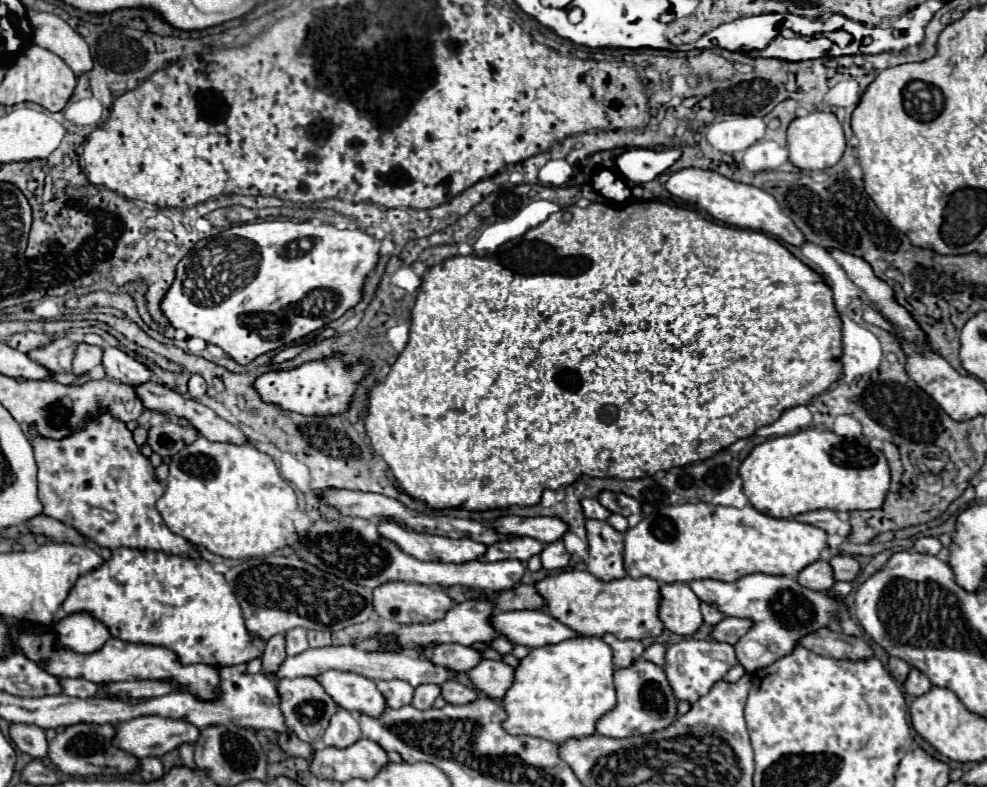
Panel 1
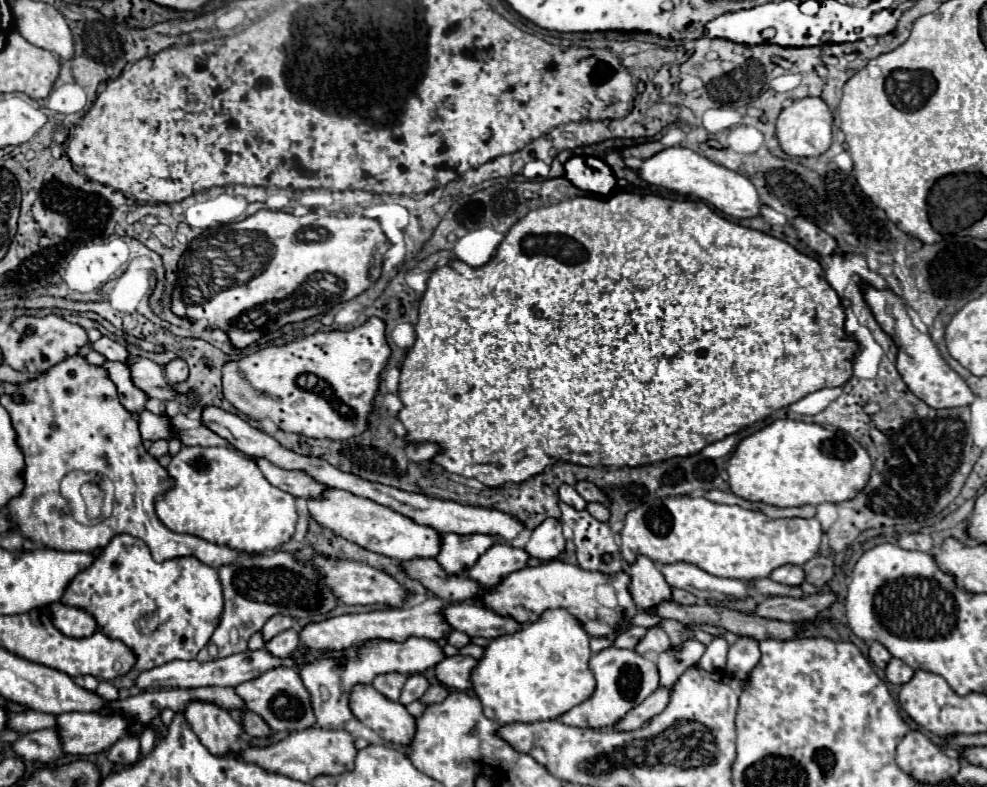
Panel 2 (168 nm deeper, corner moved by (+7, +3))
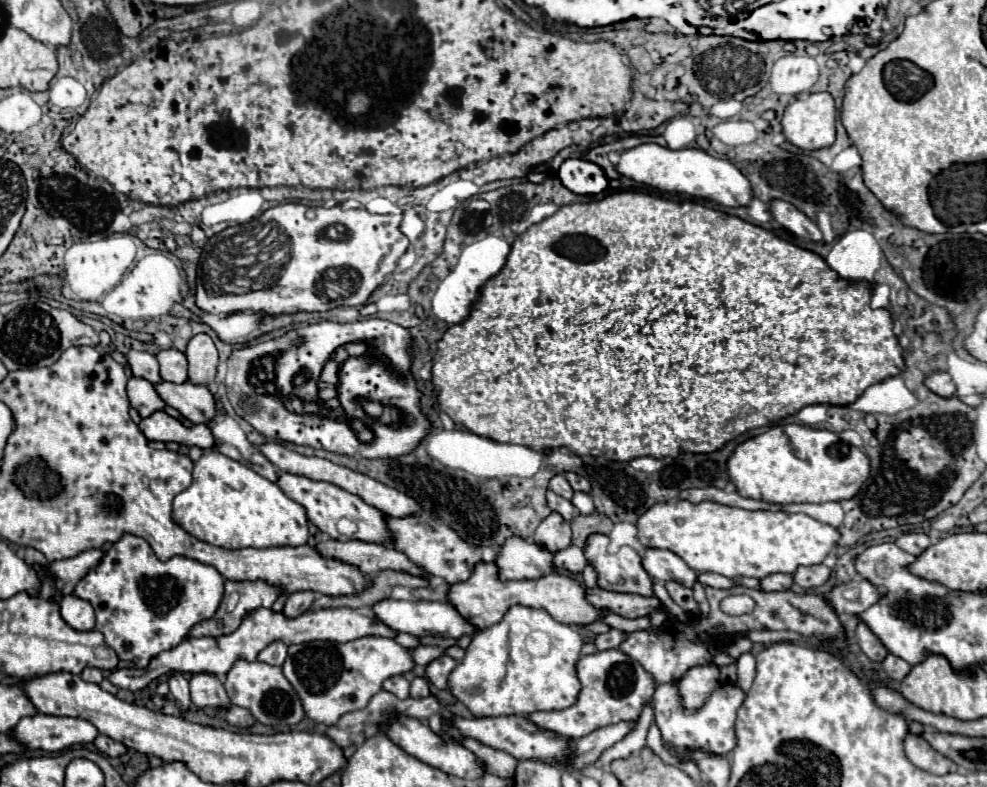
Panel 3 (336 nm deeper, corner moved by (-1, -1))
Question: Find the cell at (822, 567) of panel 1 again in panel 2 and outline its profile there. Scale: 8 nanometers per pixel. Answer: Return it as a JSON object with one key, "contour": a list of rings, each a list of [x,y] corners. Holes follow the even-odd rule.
{"contour":[[[786,564],[782,568],[776,568],[772,574],[770,574],[772,580],[780,582],[780,584],[790,584],[790,586],[800,586],[804,582],[804,572],[802,572],[802,566],[794,566],[794,564]]]}

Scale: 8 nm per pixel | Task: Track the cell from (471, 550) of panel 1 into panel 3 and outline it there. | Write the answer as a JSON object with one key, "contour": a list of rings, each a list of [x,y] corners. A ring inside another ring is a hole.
{"contour":[[[280,472],[278,474],[278,480],[276,484],[282,488],[282,492],[296,500],[298,504],[302,504],[308,512],[308,520],[322,532],[326,532],[332,540],[364,540],[364,542],[376,542],[376,544],[386,544],[390,540],[390,532],[386,528],[386,522],[384,522],[384,514],[378,510],[378,508],[372,508],[368,506],[362,498],[338,488],[336,484],[330,484],[330,482],[316,482],[316,480],[310,480],[306,476],[298,476],[298,474],[290,474],[290,472]],[[340,518],[350,518],[356,522],[358,530],[352,534],[352,536],[342,536],[338,530],[336,530],[336,522]]]}

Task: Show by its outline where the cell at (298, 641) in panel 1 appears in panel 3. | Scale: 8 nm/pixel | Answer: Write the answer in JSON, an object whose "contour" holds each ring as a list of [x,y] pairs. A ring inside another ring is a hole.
{"contour":[[[284,642],[268,644],[268,646],[258,654],[258,660],[260,660],[260,662],[266,662],[266,664],[282,666],[282,662],[286,660],[286,650],[288,650],[288,646],[286,646]]]}

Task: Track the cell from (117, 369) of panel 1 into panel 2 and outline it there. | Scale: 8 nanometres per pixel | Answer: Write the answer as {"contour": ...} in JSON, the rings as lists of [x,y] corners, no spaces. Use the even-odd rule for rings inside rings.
{"contour":[[[134,356],[134,360],[130,360],[130,364],[126,364],[126,366],[130,368],[134,386],[140,388],[146,396],[158,398],[162,402],[168,402],[174,398],[174,392],[172,392],[170,384],[166,382],[162,368],[158,364],[154,364],[152,360]]]}

